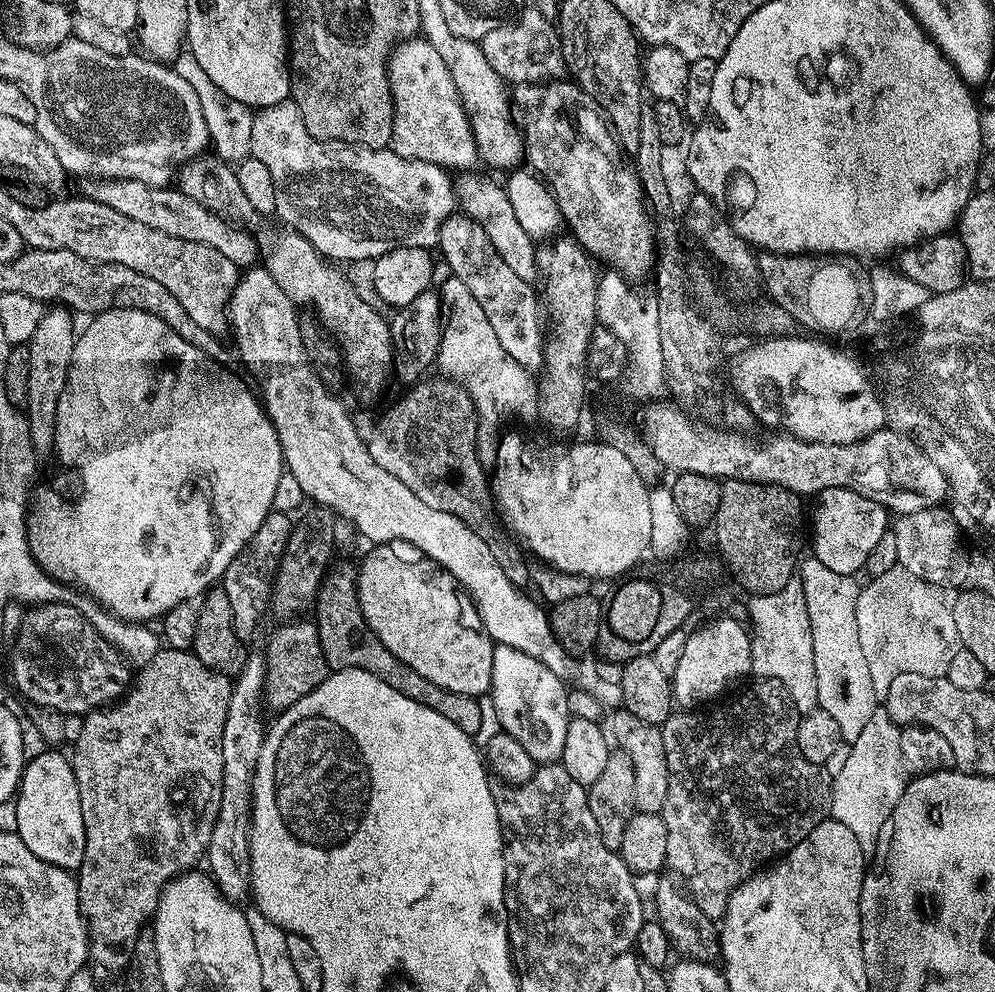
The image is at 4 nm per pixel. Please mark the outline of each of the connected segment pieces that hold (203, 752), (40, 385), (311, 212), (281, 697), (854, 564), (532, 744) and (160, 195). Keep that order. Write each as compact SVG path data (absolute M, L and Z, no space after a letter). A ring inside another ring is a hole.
M165 647L163 650L156 653L153 660L148 661L147 664L143 665L143 668L135 673L134 679L131 681L132 689L125 694L124 700L117 699L115 702L109 703L107 706L98 707L95 711L92 711L85 715L82 720L80 728L80 737L76 740L76 749L70 752L70 759L72 762L72 773L76 776L76 785L80 787L80 805L82 806L82 814L84 815L84 833L86 834L86 850L84 851L84 860L81 862L78 869L78 883L80 885L80 902L81 905L90 913L90 926L93 931L102 933L105 936L110 937L114 940L128 940L135 936L141 935L142 927L144 923L151 921L156 915L156 907L160 901L160 895L163 894L164 888L169 884L171 880L175 880L181 872L187 872L195 869L196 864L201 862L202 857L208 851L208 843L211 840L211 834L214 831L214 826L220 820L219 807L222 801L222 790L224 789L223 784L223 772L222 772L222 734L224 733L224 727L226 726L226 714L228 713L228 707L232 701L232 693L234 691L233 685L230 683L227 675L221 675L216 671L212 671L207 666L203 665L199 661L199 658L195 655L192 650L183 652L177 648Z
M52 306L41 315L34 334L26 345L28 365L30 366L30 386L26 419L30 426L32 445L37 453L44 454L47 448L53 447L52 439L56 433L56 411L60 395L68 376L68 366L72 361L72 348L76 345L76 336L72 332L73 313L64 306ZM28 411L28 412L27 412Z
M290 98L261 108L252 116L248 146L251 156L258 158L274 178L275 219L289 224L291 231L306 237L326 258L372 262L396 248L435 249L440 227L458 208L454 184L439 165L409 160L388 148L337 146L316 140L306 130L302 114Z
M297 618L291 622L283 623L276 632L276 637L272 640L272 650L266 654L266 671L264 673L263 699L268 699L268 704L275 710L289 708L294 702L298 702L310 690L322 686L325 677L330 674L328 663L322 654L318 629L311 619Z
M842 488L822 491L817 495L816 502L818 506L814 514L813 557L834 573L859 573L864 568L870 552L889 529L887 507L877 499Z
M496 644L493 647L490 697L492 696L492 702L496 706L496 716L500 719L499 727L514 738L518 738L518 743L526 749L526 754L530 754L530 758L540 766L559 761L562 750L566 746L566 730L570 713L568 711L569 689L564 688L564 684L565 681L547 671L542 662L529 660L526 654L507 648L505 644Z
M88 178L83 181L83 199L93 200L102 206L110 206L110 210L118 210L118 214L126 214L126 218L134 218L134 222L142 222L142 226L150 226L154 230L162 230L162 234L170 234L174 238L182 238L186 242L205 244L218 254L230 258L237 266L252 266L257 263L256 244L240 228L235 228L231 219L219 212L211 212L206 206L194 202L186 193L172 186L152 188L149 184L137 180L102 180Z

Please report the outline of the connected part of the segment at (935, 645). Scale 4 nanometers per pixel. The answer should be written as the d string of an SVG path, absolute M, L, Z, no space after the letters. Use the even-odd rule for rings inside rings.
M899 566L881 576L873 576L861 587L858 594L856 617L858 618L858 642L862 642L862 655L870 666L870 682L878 694L887 693L890 682L898 674L945 675L958 647L954 614L949 597L944 597L944 588L939 584L914 577Z

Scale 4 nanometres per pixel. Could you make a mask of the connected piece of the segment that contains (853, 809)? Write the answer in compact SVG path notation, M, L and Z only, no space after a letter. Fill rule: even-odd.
M878 710L872 715L870 722L866 722L862 734L858 734L858 738L851 741L851 745L850 758L847 759L846 766L838 773L837 777L831 778L831 819L852 818L848 816L877 816L877 818L889 816L894 810L894 806L898 806L900 796L906 787L906 769L900 760L900 728L892 723L887 711Z

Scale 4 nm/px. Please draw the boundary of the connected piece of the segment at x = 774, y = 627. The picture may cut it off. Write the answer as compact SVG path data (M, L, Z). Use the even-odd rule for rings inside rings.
M793 578L788 582L779 596L756 600L753 606L747 606L746 614L752 619L752 672L758 674L760 680L774 680L782 685L797 713L813 711L818 705L818 682L814 674L814 638L810 634L810 614L806 610L806 594L802 590L800 579Z

